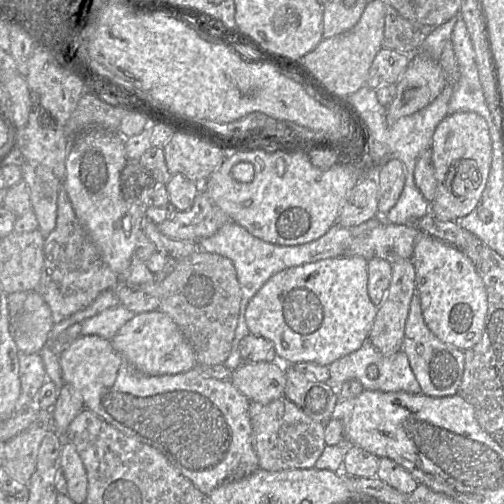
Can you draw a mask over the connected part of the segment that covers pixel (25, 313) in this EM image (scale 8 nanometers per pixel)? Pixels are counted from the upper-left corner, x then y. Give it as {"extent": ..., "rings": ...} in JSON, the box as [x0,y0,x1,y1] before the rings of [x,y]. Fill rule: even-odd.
{"extent":[10,291,54,354],"rings":[[[30,291],[22,310],[10,318],[10,324],[18,350],[25,354],[36,354],[49,340],[54,322],[42,296],[37,291]]]}

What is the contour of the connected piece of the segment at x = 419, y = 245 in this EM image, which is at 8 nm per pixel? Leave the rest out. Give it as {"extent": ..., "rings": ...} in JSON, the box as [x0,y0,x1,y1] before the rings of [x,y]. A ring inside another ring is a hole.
{"extent":[412,231,487,351],"rings":[[[420,231],[412,255],[415,286],[429,330],[442,342],[465,351],[482,337],[487,314],[487,292],[472,261],[460,249]]]}

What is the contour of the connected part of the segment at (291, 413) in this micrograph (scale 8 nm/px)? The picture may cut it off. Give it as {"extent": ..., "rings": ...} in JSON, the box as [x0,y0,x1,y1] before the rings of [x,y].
{"extent":[251,395,325,471],"rings":[[[285,395],[267,404],[251,402],[253,445],[259,468],[266,471],[313,468],[325,443],[325,423],[313,420]]]}

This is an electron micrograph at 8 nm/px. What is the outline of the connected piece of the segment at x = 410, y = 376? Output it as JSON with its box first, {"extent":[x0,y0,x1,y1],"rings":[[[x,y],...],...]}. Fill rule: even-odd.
{"extent":[327,340,422,394],"rings":[[[366,340],[358,350],[333,361],[328,365],[328,368],[329,380],[327,382],[336,389],[345,381],[356,379],[366,390],[382,392],[404,391],[411,394],[422,393],[404,351],[400,350],[393,355],[385,356],[369,340]]]}

